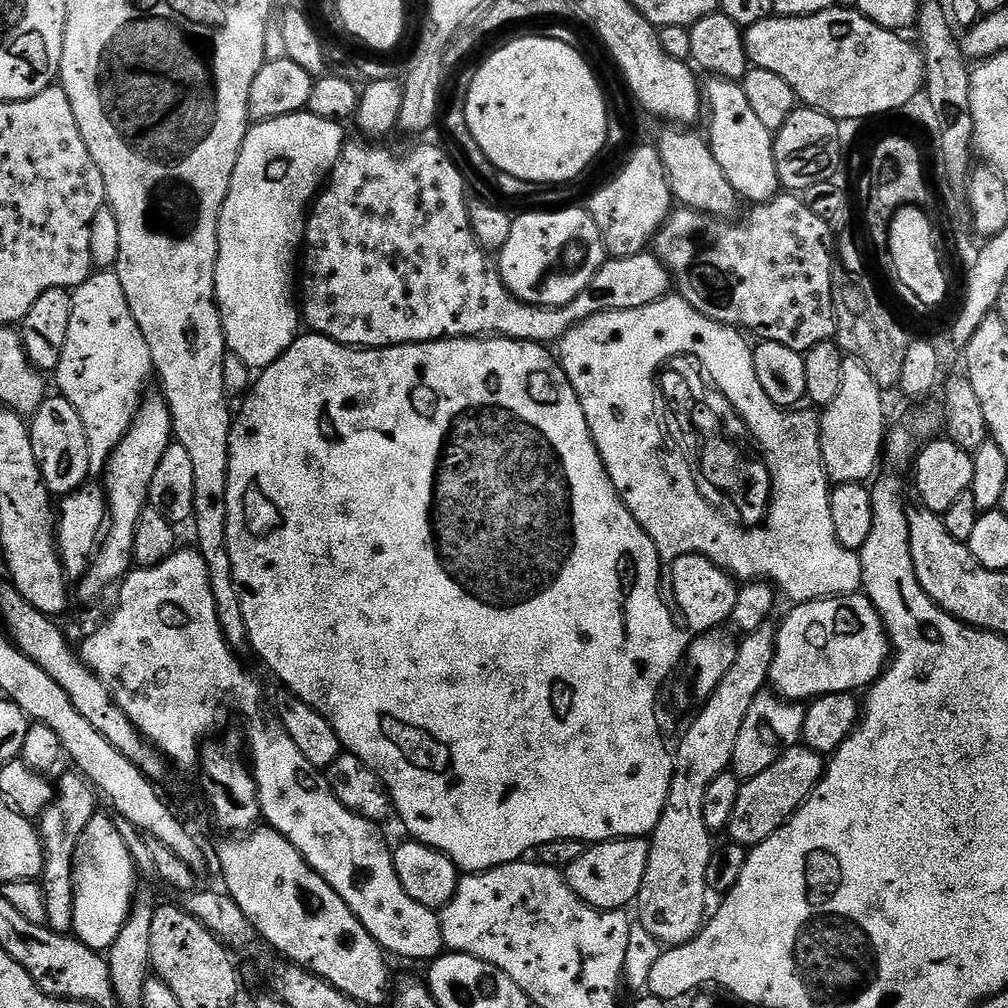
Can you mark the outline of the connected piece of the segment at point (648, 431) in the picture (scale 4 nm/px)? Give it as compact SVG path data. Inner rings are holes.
M669 294L650 306L638 306L634 310L599 312L586 318L581 324L574 325L574 327L568 329L564 339L559 341L558 359L560 367L568 375L570 386L574 386L574 394L578 394L578 402L582 402L582 414L586 414L590 434L594 438L598 454L606 466L606 474L610 474L610 482L614 482L614 490L619 494L620 501L624 503L626 510L630 510L630 514L638 522L638 526L642 526L644 533L654 542L654 546L660 552L661 561L671 562L680 555L696 552L698 555L704 555L712 560L713 563L724 569L728 575L737 581L771 582L783 595L785 592L792 599L792 602L824 600L828 596L845 596L855 592L858 586L862 585L862 562L859 560L857 553L846 550L846 546L842 546L834 534L834 518L830 518L830 481L822 462L820 417L815 411L812 413L800 412L801 410L790 408L779 408L774 402L770 402L770 394L766 394L766 390L762 390L762 382L758 382L758 374L754 371L754 358L752 357L753 345L748 344L747 339L749 340L749 337L741 329L734 328L731 324L714 322L710 318L706 318L706 314L698 314L698 310L694 310L694 306L690 306L690 302L683 300L680 295ZM672 352L696 354L710 364L714 370L714 378L718 382L718 387L722 390L722 393L726 394L730 406L734 406L734 409L738 410L738 414L747 419L748 425L751 425L754 433L754 441L761 443L766 449L766 459L771 463L772 476L776 476L776 501L778 503L772 507L772 520L768 532L748 532L746 534L744 532L736 533L732 528L728 528L728 524L724 524L724 520L720 520L720 516L716 516L716 512L712 512L712 508L708 508L708 504L704 504L704 500L700 500L700 496L696 496L696 488L692 488L692 479L689 474L683 469L683 465L673 460L673 456L666 451L662 433L663 419L657 415L658 408L652 394L649 393L648 383L651 381L650 368L655 367L656 364L660 363L660 360L664 360L665 356Z

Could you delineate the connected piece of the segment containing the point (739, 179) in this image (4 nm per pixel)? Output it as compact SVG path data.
M719 78L705 79L702 84L702 104L706 109L706 120L708 116L708 132L706 131L706 139L710 150L714 154L714 162L718 162L718 166L722 166L722 174L726 174L726 179L730 181L730 186L734 186L737 197L741 201L748 200L752 204L765 204L767 200L772 200L781 191L782 185L778 178L778 170L774 166L774 146L772 145L774 134L770 130L766 130L766 126L762 126L762 122L754 114L754 109L750 107L750 102L746 102L746 94L743 87L734 80L721 80Z

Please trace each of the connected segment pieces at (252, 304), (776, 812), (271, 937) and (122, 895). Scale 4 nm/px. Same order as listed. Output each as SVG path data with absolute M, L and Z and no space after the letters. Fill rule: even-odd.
M310 111L295 112L282 118L261 120L253 123L242 142L242 150L238 154L238 162L234 166L234 174L230 182L230 190L226 202L222 206L220 225L218 226L218 258L216 259L216 307L220 309L220 321L224 327L224 343L231 355L242 358L246 366L253 370L263 370L271 366L275 360L296 341L302 328L302 312L298 307L298 257L304 244L304 230L310 215L310 205L323 189L332 169L340 161L340 155L346 143L346 137L339 123L326 118L318 118Z
M799 744L784 751L754 778L743 781L738 802L734 802L734 812L730 814L727 839L733 844L755 846L773 836L807 800L824 775L825 767L825 761L819 753L807 745Z
M257 826L250 832L232 834L216 848L216 856L220 859L220 872L224 875L223 887L228 895L238 902L238 910L246 914L261 941L272 948L277 948L283 959L301 966L310 966L310 971L331 982L342 994L356 1000L362 1006L368 1004L387 1005L390 1000L390 984L388 988L388 964L386 953L380 944L358 922L358 918L334 894L334 890L312 869L294 850L294 846L282 834L267 826Z
M97 814L86 822L86 830L82 830L82 838L78 838L74 867L74 935L95 952L107 953L118 938L138 891L136 864L130 850L126 850L126 842L122 842L122 834L118 834L111 815Z

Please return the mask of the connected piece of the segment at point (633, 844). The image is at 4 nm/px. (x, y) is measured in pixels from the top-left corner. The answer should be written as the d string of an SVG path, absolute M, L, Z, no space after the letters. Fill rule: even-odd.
M639 836L625 840L602 840L585 847L583 854L563 869L570 890L578 894L585 904L605 910L624 910L633 903L640 892L642 878L646 878L649 841Z

